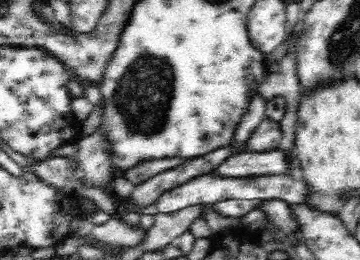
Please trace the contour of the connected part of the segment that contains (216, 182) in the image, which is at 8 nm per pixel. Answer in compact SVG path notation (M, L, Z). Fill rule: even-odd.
M210 173L193 178L182 184L182 186L166 190L162 192L149 210L152 212L166 213L174 212L174 210L184 209L190 204L214 204L230 199L276 199L284 200L292 206L303 204L305 197L306 186L302 181L292 179L286 174L270 174L259 177L220 177L218 175L210 175Z

